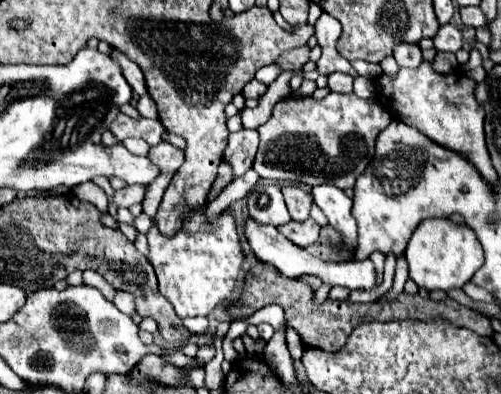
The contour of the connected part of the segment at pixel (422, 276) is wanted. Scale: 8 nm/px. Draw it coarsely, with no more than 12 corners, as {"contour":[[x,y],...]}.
{"contour":[[423,220],[405,258],[429,292],[463,288],[483,266],[473,230]]}

